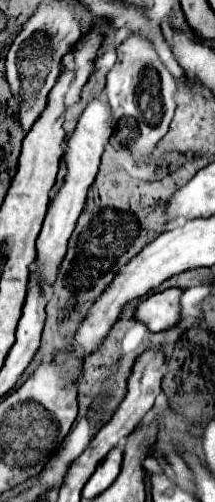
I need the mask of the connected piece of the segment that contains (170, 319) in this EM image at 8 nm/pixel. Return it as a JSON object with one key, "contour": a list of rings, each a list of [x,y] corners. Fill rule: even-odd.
{"contour":[[[173,287],[151,295],[149,299],[141,301],[135,317],[139,321],[145,321],[149,331],[167,331],[175,327],[181,321],[181,293],[183,289]]]}

